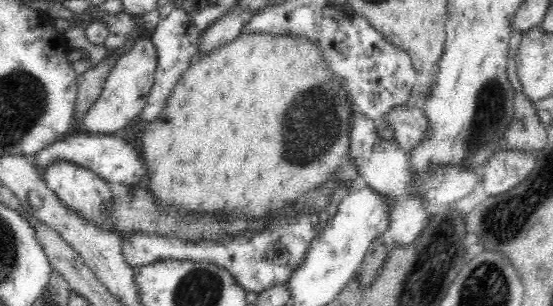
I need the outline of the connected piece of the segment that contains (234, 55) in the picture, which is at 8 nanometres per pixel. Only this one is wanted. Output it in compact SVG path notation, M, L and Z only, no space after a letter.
M242 30L239 36L226 46L213 49L200 59L194 59L178 79L160 115L144 129L141 155L148 170L148 179L145 180L144 185L154 194L158 202L190 214L208 214L214 218L238 214L244 218L257 218L270 212L274 213L282 206L296 201L300 196L312 192L346 161L350 151L348 139L350 139L352 111L353 101L346 90L346 82L342 78L336 78L334 72L328 70L322 58L322 48L314 44L310 38Z

